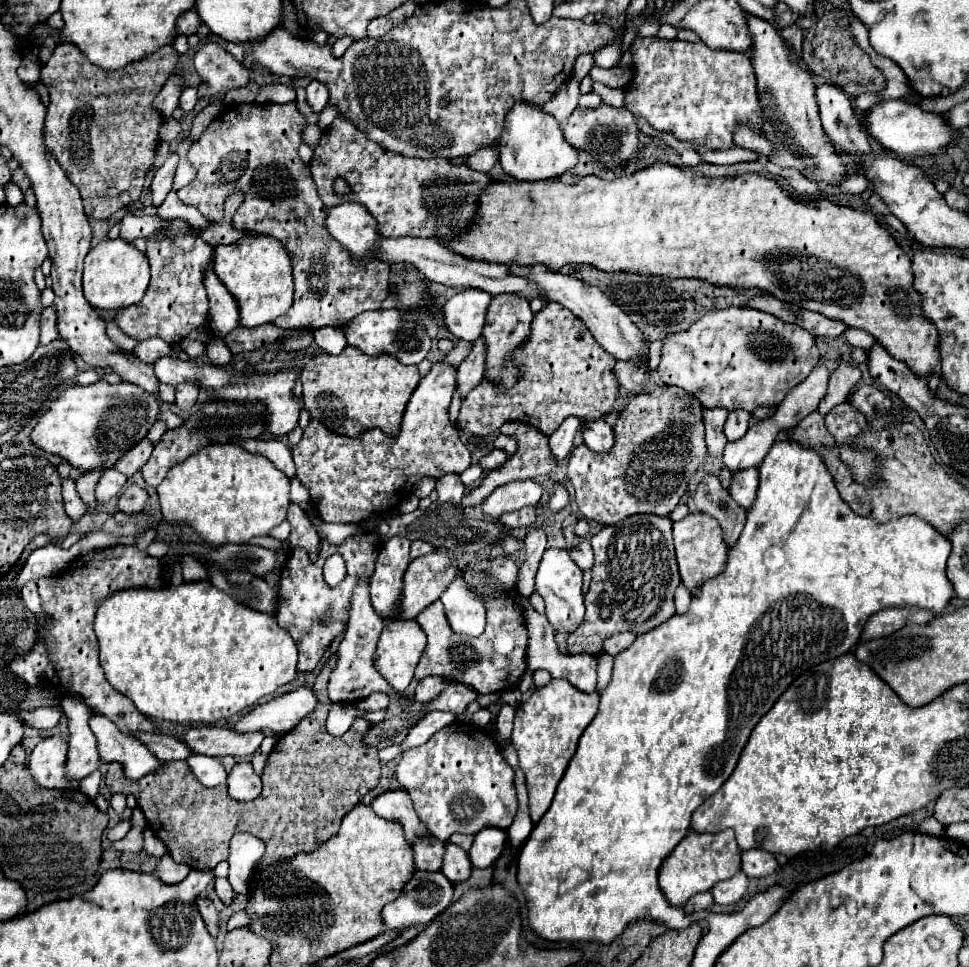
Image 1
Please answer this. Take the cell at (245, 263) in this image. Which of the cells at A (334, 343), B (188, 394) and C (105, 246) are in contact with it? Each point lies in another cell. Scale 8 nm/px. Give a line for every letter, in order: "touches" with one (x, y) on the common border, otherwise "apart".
A: apart
B: apart
C: apart

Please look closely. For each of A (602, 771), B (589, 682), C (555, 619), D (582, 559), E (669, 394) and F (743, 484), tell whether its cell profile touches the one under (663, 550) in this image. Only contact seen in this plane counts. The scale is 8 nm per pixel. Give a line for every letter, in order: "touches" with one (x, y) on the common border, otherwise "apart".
A: touches (656, 626)
B: touches (582, 652)
C: touches (583, 616)
D: touches (593, 554)
E: touches (636, 514)
F: apart

